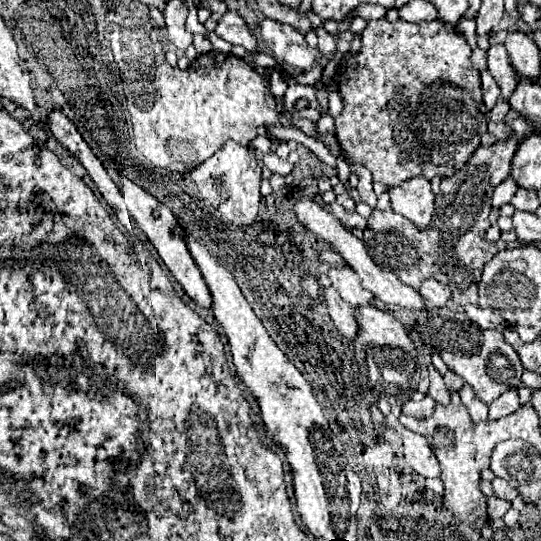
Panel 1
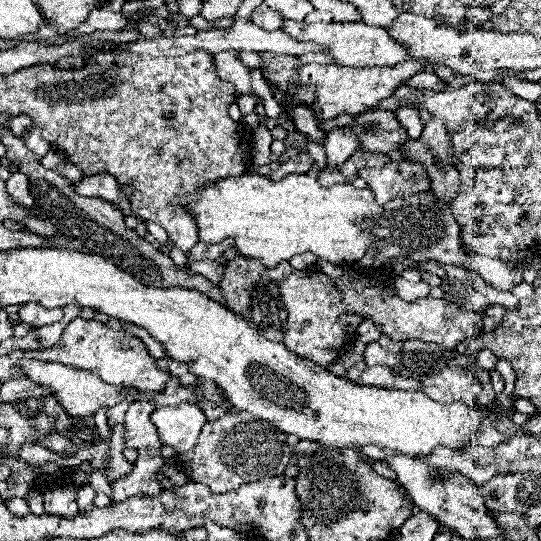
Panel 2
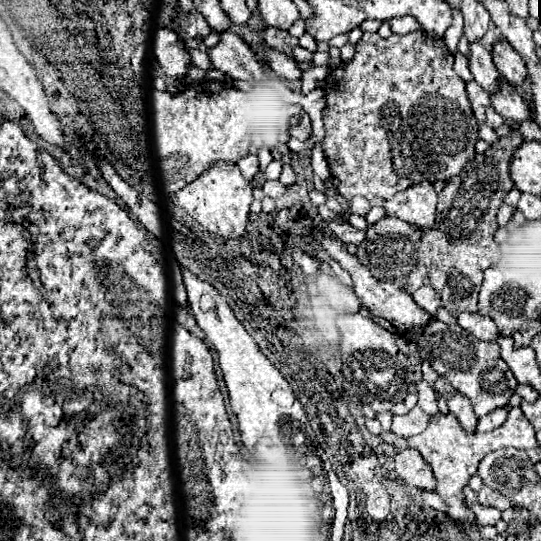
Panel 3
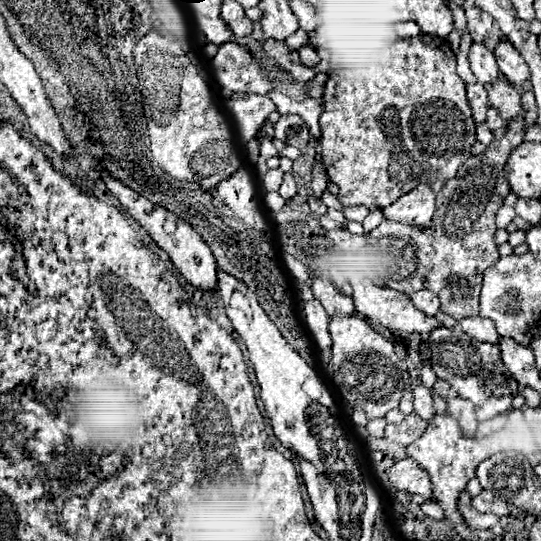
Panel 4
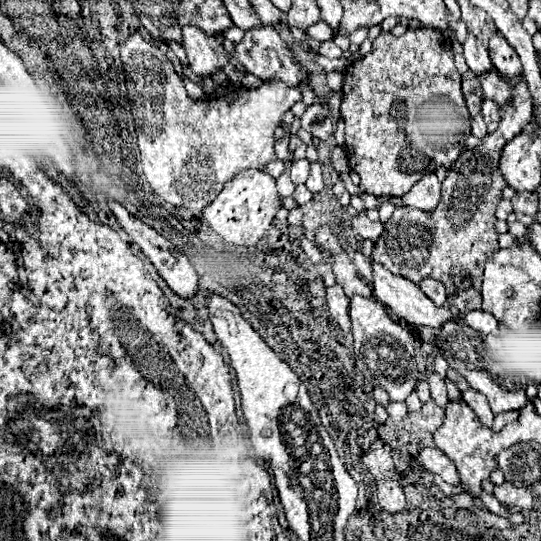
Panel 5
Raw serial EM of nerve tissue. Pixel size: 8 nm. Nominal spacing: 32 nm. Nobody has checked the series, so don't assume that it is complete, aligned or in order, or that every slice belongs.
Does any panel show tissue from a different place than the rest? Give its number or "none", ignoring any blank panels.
2

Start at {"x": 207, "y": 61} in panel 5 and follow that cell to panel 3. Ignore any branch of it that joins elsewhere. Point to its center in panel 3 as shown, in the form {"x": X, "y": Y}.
{"x": 173, "y": 59}

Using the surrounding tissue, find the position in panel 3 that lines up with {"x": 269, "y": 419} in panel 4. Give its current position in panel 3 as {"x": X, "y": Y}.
{"x": 237, "y": 427}

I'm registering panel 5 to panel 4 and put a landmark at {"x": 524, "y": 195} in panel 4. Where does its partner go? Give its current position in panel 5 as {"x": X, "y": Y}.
{"x": 520, "y": 188}

